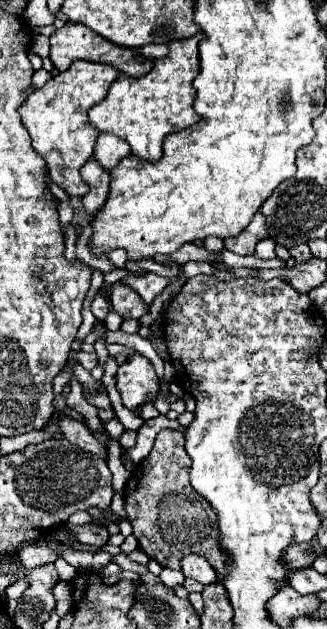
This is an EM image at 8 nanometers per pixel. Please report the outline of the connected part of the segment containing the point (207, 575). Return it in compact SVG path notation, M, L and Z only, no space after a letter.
M189 554L189 556L185 556L181 560L181 572L183 572L185 578L193 578L193 580L197 580L201 584L217 582L213 566L205 558L201 558L197 554Z

